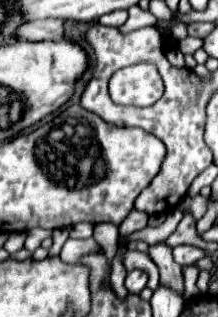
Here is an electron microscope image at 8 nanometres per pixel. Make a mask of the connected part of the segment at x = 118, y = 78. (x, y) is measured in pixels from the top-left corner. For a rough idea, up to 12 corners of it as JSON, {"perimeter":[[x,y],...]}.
{"perimeter":[[150,62],[110,78],[120,106],[152,106],[163,80]]}

